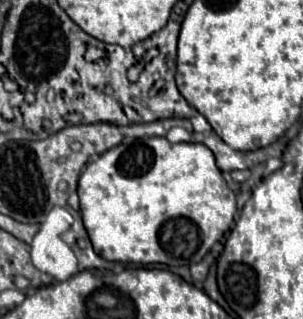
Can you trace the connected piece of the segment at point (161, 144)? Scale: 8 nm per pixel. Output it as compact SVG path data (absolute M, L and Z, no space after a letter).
M165 137L121 143L91 159L77 193L95 253L119 263L199 263L229 231L237 213L235 193L217 169L213 153L201 143L169 143Z

